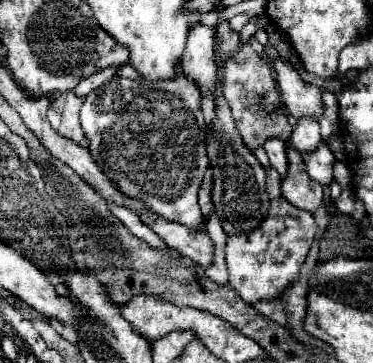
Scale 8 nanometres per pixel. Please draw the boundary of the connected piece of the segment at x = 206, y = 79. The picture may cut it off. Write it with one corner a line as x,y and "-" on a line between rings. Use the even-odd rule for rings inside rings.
198,24
198,26
190,26
190,36
186,42
186,50
182,52
182,72
194,80
198,84
198,88
202,92
216,90
216,62
214,58
214,50
212,50
212,42
214,42
214,28
206,26
206,24

